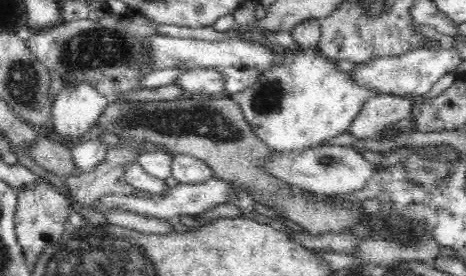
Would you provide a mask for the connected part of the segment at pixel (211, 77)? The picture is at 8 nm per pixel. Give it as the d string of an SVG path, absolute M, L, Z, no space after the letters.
M197 69L184 71L175 78L182 90L190 93L209 94L211 96L225 95L225 82L218 69Z

